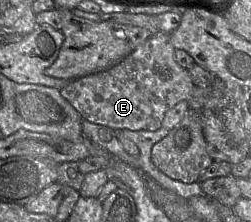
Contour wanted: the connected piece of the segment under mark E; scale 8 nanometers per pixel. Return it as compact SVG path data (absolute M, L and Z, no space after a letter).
M162 31L150 36L113 67L71 80L60 90L84 120L116 129L156 131L165 113L192 93L194 83L186 68L174 60L170 34Z

